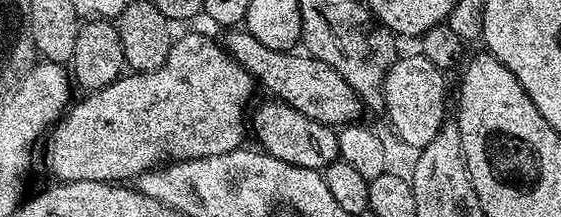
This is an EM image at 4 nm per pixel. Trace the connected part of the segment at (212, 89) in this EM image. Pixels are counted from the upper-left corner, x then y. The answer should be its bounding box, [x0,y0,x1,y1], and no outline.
[44,32,254,182]

